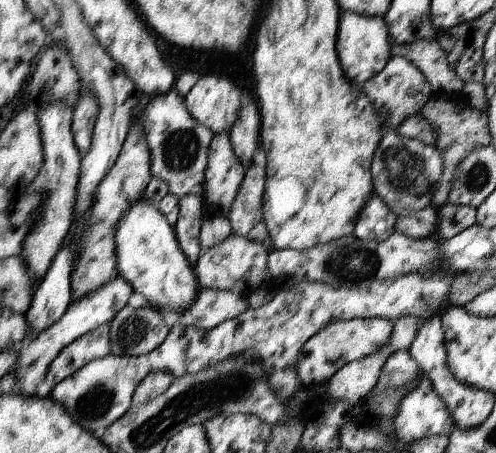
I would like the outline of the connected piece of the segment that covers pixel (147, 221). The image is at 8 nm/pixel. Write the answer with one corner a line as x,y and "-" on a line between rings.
146,198
134,201
116,228
117,270
134,292
146,296
150,306
157,310
178,314
193,304
200,289
194,267
181,249
176,227
158,206

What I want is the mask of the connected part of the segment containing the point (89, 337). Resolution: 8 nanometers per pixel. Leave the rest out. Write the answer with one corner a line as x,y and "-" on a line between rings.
105,323
66,346
61,355
50,364
45,380
38,386
38,396
50,398
50,392
54,391
60,382
81,370
92,360
109,355
111,353
109,329
109,324

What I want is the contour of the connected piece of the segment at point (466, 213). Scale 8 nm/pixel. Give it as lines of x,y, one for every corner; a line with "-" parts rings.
448,202
438,208
435,237
442,241
457,236
476,223
477,208
467,205
452,205

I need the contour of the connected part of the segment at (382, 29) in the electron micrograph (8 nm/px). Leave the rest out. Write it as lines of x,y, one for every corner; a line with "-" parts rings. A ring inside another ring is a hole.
344,11
338,32
337,54
340,64
350,82
363,85
373,79
391,58
392,41
383,17
368,17

